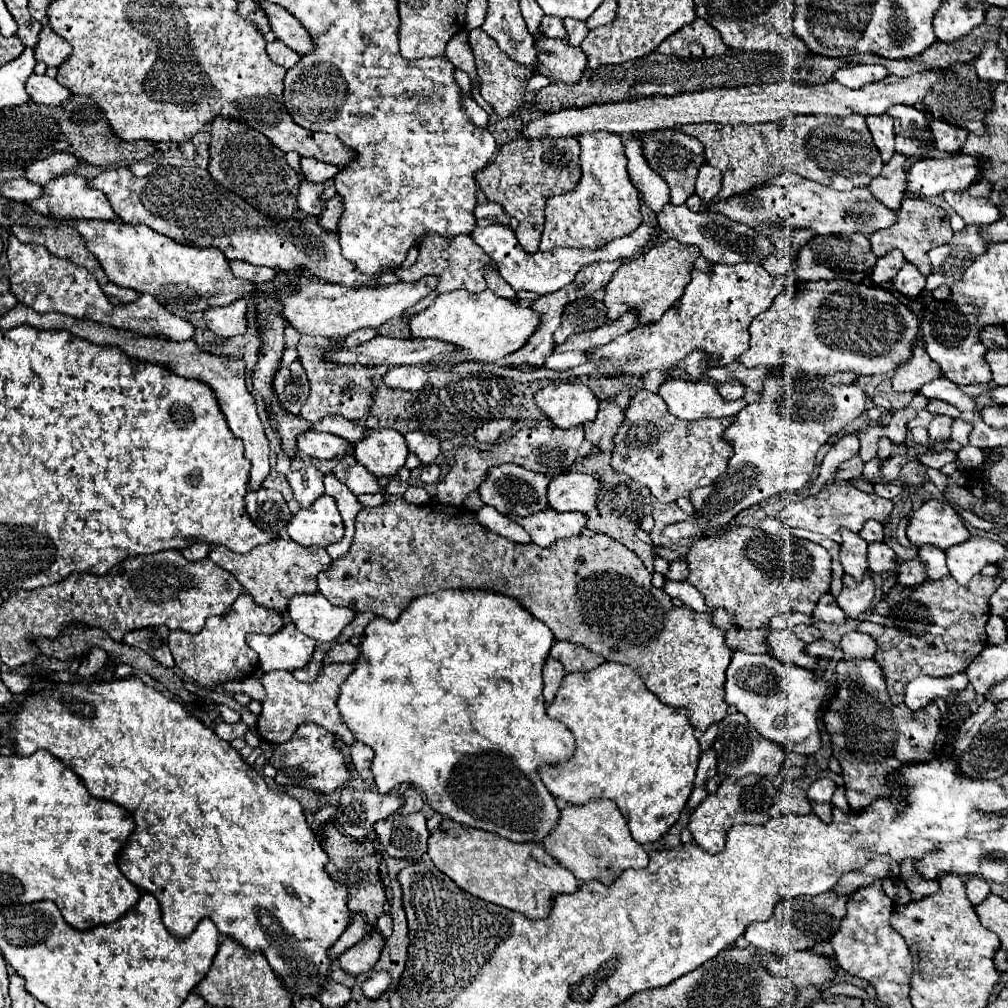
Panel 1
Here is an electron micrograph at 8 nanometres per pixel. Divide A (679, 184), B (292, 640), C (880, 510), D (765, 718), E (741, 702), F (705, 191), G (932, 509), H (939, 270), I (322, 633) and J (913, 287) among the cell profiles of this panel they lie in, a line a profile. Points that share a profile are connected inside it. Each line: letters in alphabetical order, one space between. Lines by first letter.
A
B
C
D E
F
G
H
I
J

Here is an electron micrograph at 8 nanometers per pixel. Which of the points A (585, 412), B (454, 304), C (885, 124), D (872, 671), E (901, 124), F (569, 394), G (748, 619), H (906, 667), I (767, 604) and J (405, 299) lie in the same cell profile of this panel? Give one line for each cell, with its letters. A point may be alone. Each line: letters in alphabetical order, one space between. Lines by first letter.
A F
B
C
D
E
G I
H
J

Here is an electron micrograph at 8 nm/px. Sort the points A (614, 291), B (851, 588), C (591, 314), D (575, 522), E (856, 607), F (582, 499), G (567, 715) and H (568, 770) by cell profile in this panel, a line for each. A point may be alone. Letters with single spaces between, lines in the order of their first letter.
A
B E
C
D
F
G H

